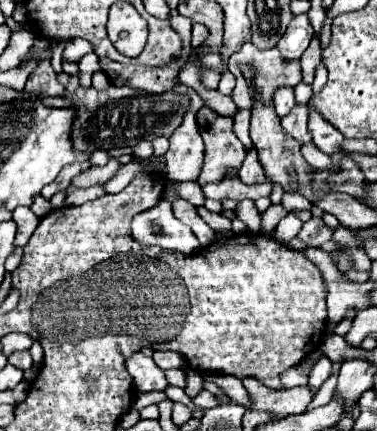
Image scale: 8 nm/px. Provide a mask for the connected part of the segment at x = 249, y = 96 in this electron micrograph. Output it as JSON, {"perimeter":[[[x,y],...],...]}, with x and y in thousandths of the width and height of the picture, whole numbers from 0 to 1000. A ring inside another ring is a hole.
{"perimeter":[[[653,100],[653,109],[642,109],[642,118],[631,118],[631,123],[621,123],[621,128],[610,132],[605,155],[610,155],[610,165],[626,174],[626,206],[615,211],[615,230],[621,230],[621,239],[626,239],[631,253],[663,253],[668,239],[674,239],[674,230],[716,234],[721,220],[727,220],[727,211],[732,211],[737,202],[753,202],[753,197],[780,202],[780,197],[790,197],[790,193],[801,188],[796,142],[759,142],[732,109],[727,109],[727,114],[706,114],[706,118],[684,118],[668,100]],[[642,146],[658,146],[658,151],[668,151],[668,155],[679,160],[679,179],[674,179],[674,193],[668,193],[668,197],[653,193],[647,174],[642,174],[637,160],[631,160]]]}

